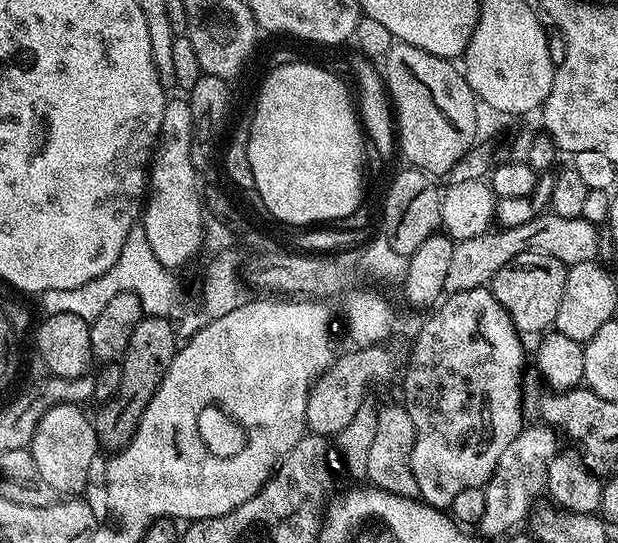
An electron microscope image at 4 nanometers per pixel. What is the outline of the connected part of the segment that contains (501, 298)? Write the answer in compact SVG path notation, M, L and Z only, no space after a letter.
M518 254L518 258L506 262L506 266L492 276L490 291L504 307L506 314L510 314L517 332L543 334L555 325L567 273L566 265L550 254Z

